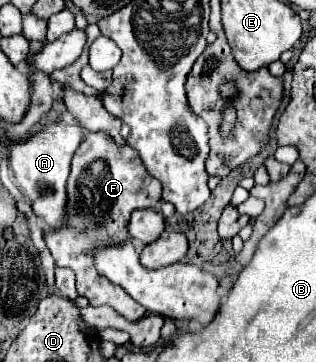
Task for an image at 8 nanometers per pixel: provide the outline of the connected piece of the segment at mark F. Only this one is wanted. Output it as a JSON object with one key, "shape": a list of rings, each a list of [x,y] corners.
{"shape":[[[92,132],[80,144],[72,160],[72,172],[68,178],[68,226],[56,232],[46,232],[44,240],[52,252],[56,266],[72,268],[76,274],[76,288],[80,296],[88,298],[92,306],[112,306],[126,320],[134,322],[146,314],[144,306],[138,306],[120,286],[114,286],[110,280],[102,278],[94,270],[92,248],[104,240],[126,240],[130,214],[138,208],[148,208],[160,202],[160,182],[150,178],[142,166],[136,150],[130,146],[116,146],[110,134]]]}

